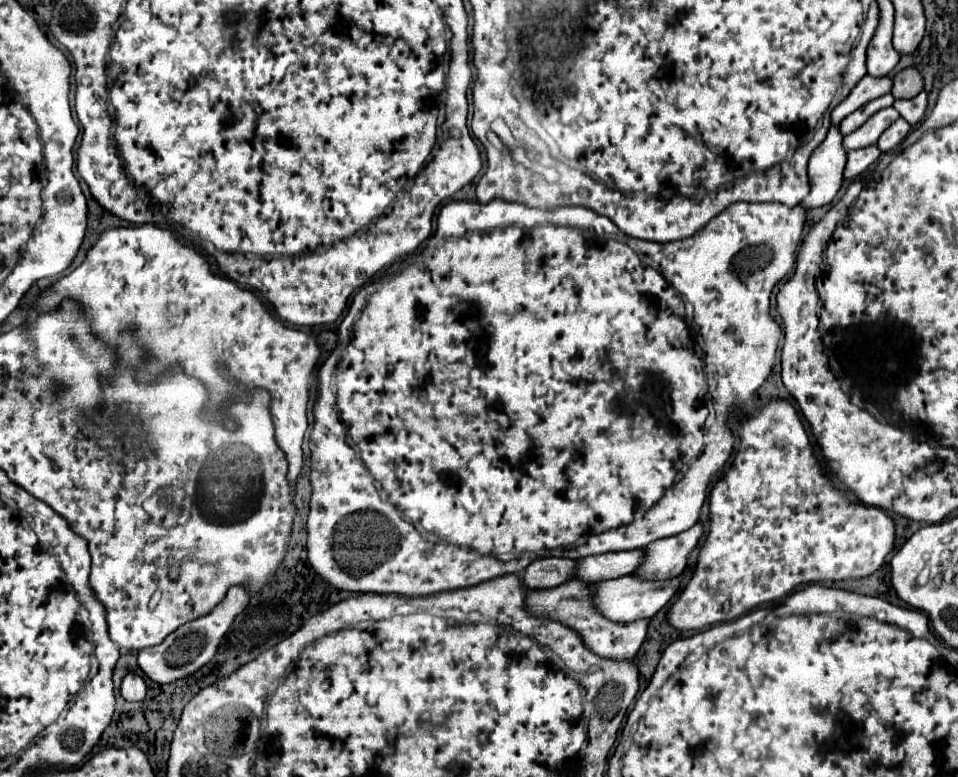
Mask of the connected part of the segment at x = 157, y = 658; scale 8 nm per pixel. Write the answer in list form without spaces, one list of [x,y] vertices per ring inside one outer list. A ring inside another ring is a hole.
[[[232,586],[228,590],[226,598],[222,600],[222,604],[218,604],[210,614],[206,614],[198,620],[192,620],[188,624],[182,624],[162,644],[142,650],[138,654],[138,666],[144,670],[144,674],[148,678],[152,678],[158,684],[168,684],[168,682],[174,682],[174,680],[194,674],[204,664],[208,664],[210,658],[216,654],[220,640],[224,638],[224,634],[230,628],[230,624],[234,622],[234,618],[248,606],[248,600],[250,598],[242,586]]]

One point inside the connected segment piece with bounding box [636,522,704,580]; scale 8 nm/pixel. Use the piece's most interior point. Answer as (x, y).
(666, 558)

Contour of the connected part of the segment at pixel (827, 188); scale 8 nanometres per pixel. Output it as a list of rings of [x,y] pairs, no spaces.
[[[830,126],[826,140],[812,152],[808,164],[810,194],[802,200],[804,208],[818,208],[830,204],[842,186],[842,170],[846,166],[846,150],[842,146],[842,132]]]

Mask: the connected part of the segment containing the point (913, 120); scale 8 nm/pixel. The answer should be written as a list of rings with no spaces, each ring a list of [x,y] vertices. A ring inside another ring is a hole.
[[[926,92],[918,94],[916,98],[910,98],[910,100],[896,100],[896,102],[894,102],[894,108],[900,112],[900,116],[902,116],[910,126],[916,126],[916,124],[924,118],[926,106],[928,106],[928,94],[926,94]]]

